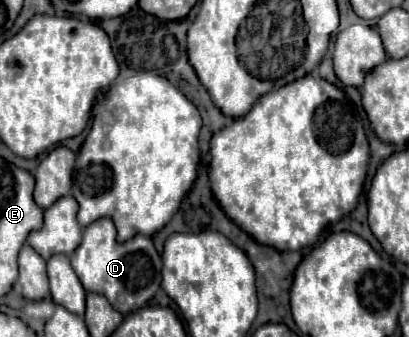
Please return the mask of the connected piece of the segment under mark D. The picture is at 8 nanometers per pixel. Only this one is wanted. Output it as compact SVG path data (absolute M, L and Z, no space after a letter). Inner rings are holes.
M98 219L84 227L84 239L70 257L72 267L86 291L104 295L116 311L128 315L144 307L160 289L162 261L150 237L136 235L126 243L116 241L116 227L110 219Z

